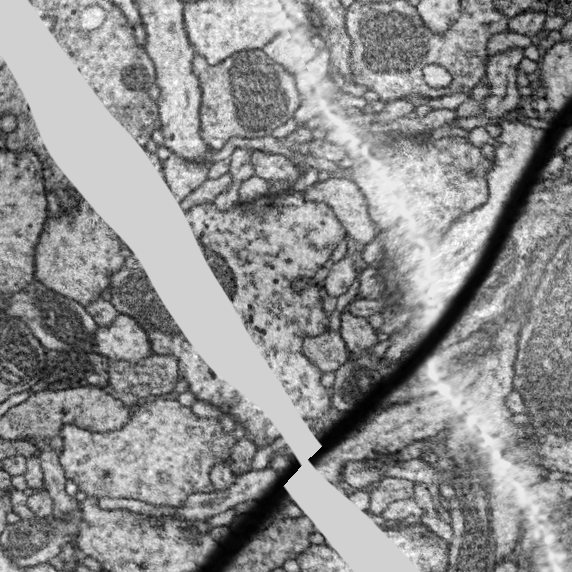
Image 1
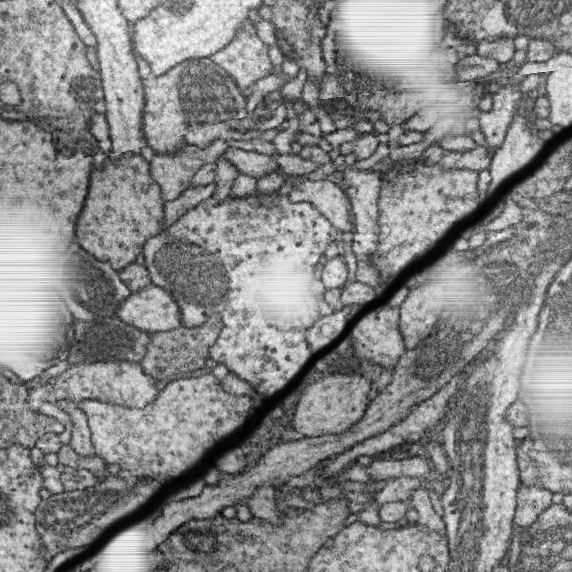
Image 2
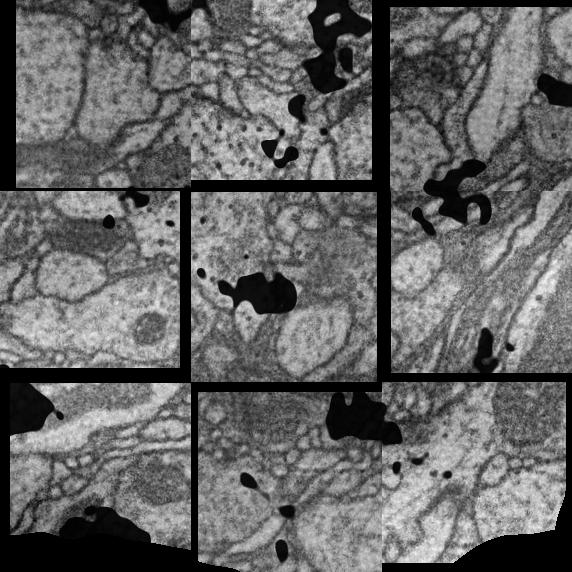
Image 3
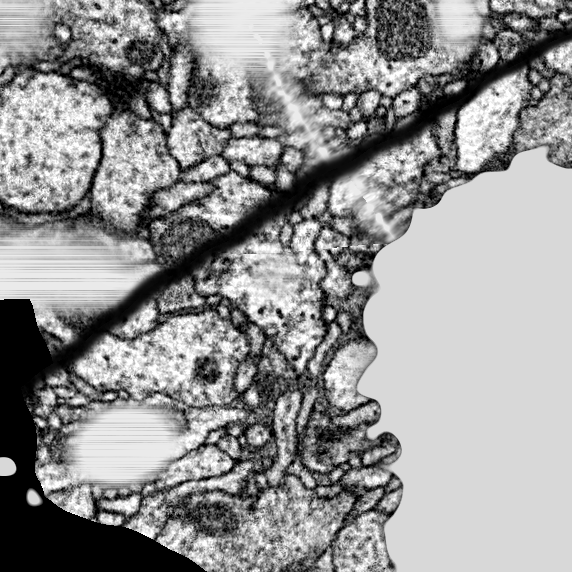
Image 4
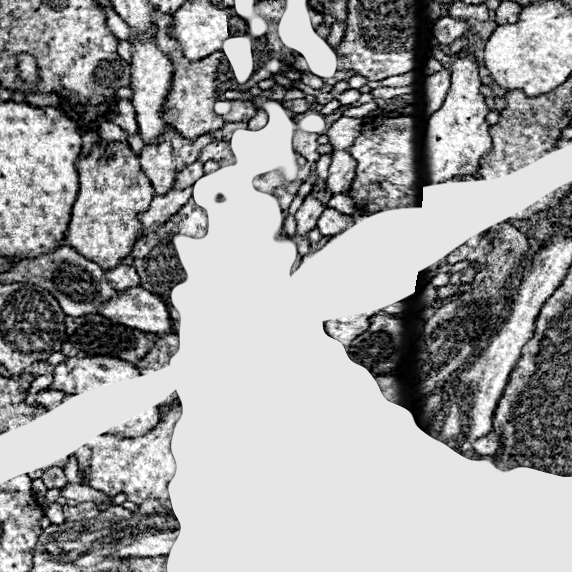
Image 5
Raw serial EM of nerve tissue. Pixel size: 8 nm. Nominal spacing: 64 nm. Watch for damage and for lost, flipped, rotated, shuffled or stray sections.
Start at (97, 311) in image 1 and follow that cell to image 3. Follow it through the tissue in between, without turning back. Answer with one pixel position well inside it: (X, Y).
(111, 181)

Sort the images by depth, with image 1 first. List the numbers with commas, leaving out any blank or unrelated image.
1, 2, 5, 4, 3

